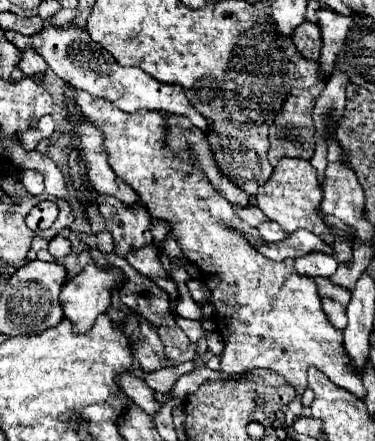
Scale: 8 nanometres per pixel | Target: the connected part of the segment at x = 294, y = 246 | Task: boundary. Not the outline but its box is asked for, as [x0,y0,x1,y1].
[244,230,334,260]

